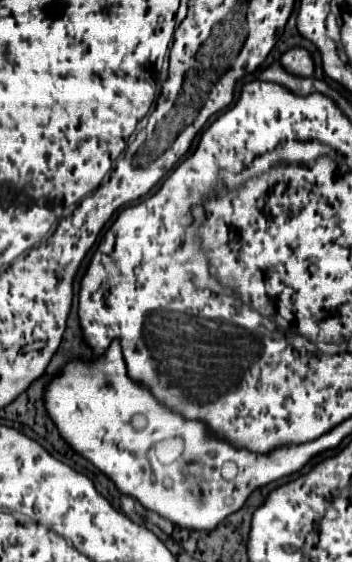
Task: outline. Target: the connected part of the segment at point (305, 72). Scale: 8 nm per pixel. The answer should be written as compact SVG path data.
M289 49L281 57L281 65L289 75L299 75L299 77L311 77L313 75L313 61L311 55L305 49Z

